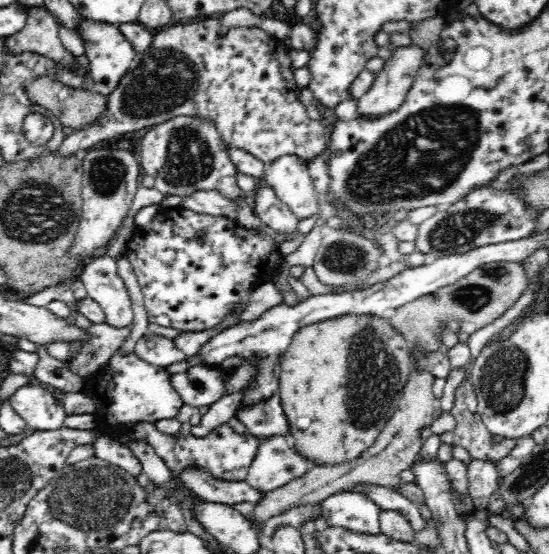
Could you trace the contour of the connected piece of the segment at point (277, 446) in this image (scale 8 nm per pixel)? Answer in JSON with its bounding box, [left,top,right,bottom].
[245,435,312,493]

